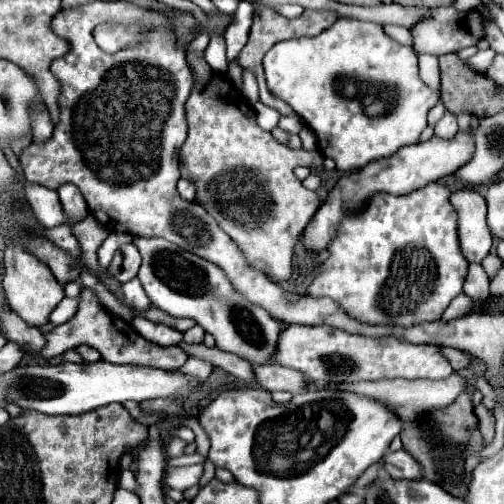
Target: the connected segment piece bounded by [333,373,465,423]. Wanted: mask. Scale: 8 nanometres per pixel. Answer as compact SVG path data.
M453 373L451 377L443 379L443 381L429 381L429 379L417 379L417 381L409 381L409 379L391 379L391 381L359 381L355 385L333 385L333 389L339 391L347 391L347 393L355 393L355 395L363 395L375 401L381 401L383 405L387 405L403 423L413 421L419 413L429 411L429 409L441 409L447 407L455 401L455 397L459 393L465 391L465 379L461 379L457 373Z

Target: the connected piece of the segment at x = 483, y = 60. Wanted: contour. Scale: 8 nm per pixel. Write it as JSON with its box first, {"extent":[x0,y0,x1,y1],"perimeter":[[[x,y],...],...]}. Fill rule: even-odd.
{"extent":[467,49,495,73],"perimeter":[[[487,49],[487,51],[479,51],[477,55],[473,55],[469,61],[467,61],[467,65],[471,65],[471,69],[477,69],[479,73],[483,73],[485,69],[489,69],[489,65],[493,63],[493,59],[495,59],[495,51],[493,49]]]}

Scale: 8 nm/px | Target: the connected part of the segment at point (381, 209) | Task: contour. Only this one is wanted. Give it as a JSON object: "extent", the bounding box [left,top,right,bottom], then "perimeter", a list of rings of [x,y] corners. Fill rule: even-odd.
{"extent":[311,183,467,325],"perimeter":[[[431,183],[409,195],[375,195],[359,213],[347,217],[329,245],[329,259],[321,265],[319,277],[311,283],[311,297],[331,297],[349,315],[363,323],[415,325],[419,321],[441,319],[443,311],[463,291],[467,261],[459,251],[457,217],[449,203],[449,189]]]}

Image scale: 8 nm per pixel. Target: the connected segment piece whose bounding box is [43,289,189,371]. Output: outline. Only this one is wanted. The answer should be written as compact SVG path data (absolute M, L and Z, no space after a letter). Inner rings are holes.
M83 289L80 294L81 305L77 315L63 323L57 325L51 333L47 333L47 345L43 347L43 357L55 357L61 355L69 349L75 349L79 345L89 345L93 349L97 349L101 353L101 357L105 361L117 363L117 365L147 365L147 367L155 367L155 369L179 369L185 361L187 361L187 353L183 349L179 349L177 345L173 347L159 347L155 343L145 341L143 337L139 337L139 333L135 333L135 329L131 329L131 323L125 323L123 319L119 319L119 329L117 329L117 321L103 309L103 305L99 303L99 299L95 297L95 293L91 289Z

